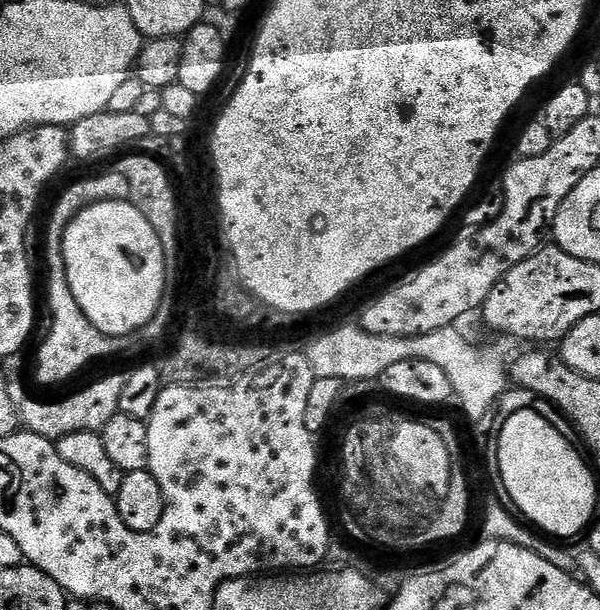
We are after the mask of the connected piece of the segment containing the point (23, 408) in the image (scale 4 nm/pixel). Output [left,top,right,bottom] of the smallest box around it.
[16,377,127,442]

